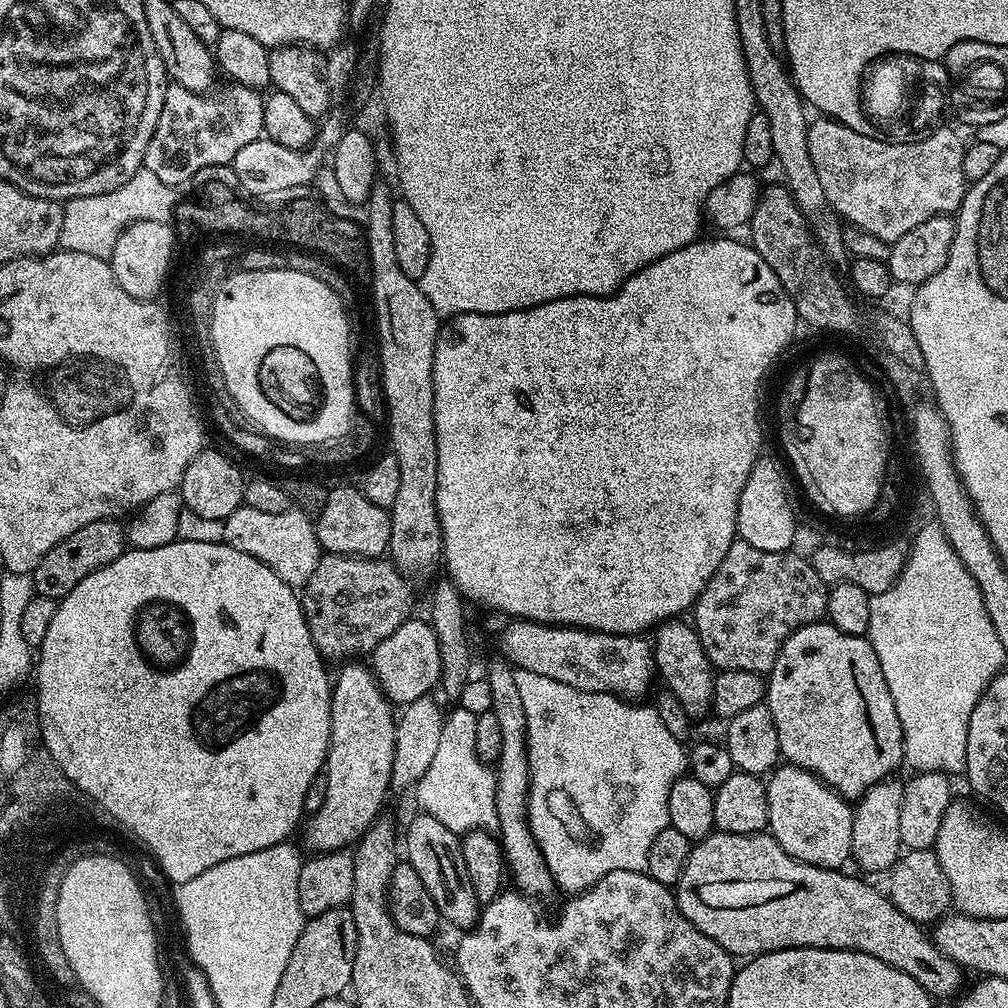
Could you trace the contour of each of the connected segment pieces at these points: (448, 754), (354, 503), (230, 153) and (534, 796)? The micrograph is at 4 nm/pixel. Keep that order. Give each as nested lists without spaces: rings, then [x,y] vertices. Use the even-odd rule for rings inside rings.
[[[459,706],[444,717],[438,750],[421,780],[416,784],[414,796],[421,813],[438,818],[444,826],[457,834],[477,830],[492,830],[496,820],[496,774],[483,764],[474,750],[474,726],[477,713]]]
[[[340,487],[331,495],[328,508],[315,517],[316,537],[321,549],[333,556],[366,556],[380,558],[388,552],[390,542],[390,522],[392,521],[389,509],[374,506],[370,498],[361,492],[359,487]]]
[[[175,82],[169,83],[164,95],[162,114],[158,114],[158,126],[154,126],[154,134],[144,151],[142,167],[150,170],[150,174],[156,175],[161,182],[173,186],[187,185],[198,170],[202,170],[205,166],[231,164],[242,146],[247,146],[250,142],[263,137],[264,96],[255,88],[247,88],[235,82],[228,82],[225,85],[221,92],[213,91],[211,94],[205,94],[186,90],[186,86]]]
[[[520,668],[516,669],[516,681],[518,695],[522,697],[522,707],[526,710],[528,723],[528,765],[532,771],[532,785],[528,788],[528,825],[542,850],[546,866],[556,884],[561,889],[565,888],[568,894],[579,894],[593,888],[613,870],[647,872],[646,854],[650,854],[650,845],[658,834],[662,834],[664,828],[669,827],[670,786],[674,786],[676,779],[688,772],[688,754],[685,745],[666,730],[666,725],[659,717],[657,709],[652,706],[647,708],[644,702],[633,702],[631,699],[623,699],[610,693],[586,693],[572,686],[566,686],[563,682],[556,682],[551,678]]]

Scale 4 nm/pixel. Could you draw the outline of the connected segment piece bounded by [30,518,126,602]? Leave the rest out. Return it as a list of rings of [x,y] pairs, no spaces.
[[[119,519],[99,520],[82,526],[82,530],[74,530],[70,538],[62,538],[54,550],[50,550],[38,562],[38,566],[31,572],[32,584],[36,588],[37,596],[45,596],[54,601],[60,601],[86,574],[114,562],[126,550],[126,528]]]

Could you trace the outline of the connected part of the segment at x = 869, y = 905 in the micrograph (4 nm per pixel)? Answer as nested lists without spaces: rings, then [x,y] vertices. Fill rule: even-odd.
[[[716,830],[705,840],[693,843],[692,852],[688,855],[680,880],[674,885],[674,891],[678,908],[684,917],[702,930],[706,938],[714,938],[714,942],[718,942],[718,946],[722,946],[722,950],[734,958],[751,958],[791,948],[833,948],[861,952],[870,954],[870,958],[878,958],[878,962],[886,962],[886,966],[894,966],[894,970],[902,970],[902,974],[910,974],[910,978],[914,978],[914,982],[918,982],[918,986],[922,986],[933,998],[955,997],[965,987],[965,969],[942,954],[933,937],[929,933],[927,936],[924,933],[927,931],[921,925],[906,918],[906,914],[902,914],[902,910],[898,910],[881,889],[879,892],[863,884],[859,875],[847,876],[846,873],[844,870],[819,868],[795,860],[786,854],[786,850],[782,850],[782,846],[778,846],[771,834],[730,834]]]

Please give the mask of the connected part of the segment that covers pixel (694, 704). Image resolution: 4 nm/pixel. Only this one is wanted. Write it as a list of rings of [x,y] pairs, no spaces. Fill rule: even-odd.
[[[673,618],[664,621],[655,629],[656,644],[651,645],[655,660],[655,671],[659,679],[664,679],[667,691],[672,692],[682,710],[691,718],[709,715],[712,712],[712,691],[716,681],[711,662],[706,658],[706,650],[691,623],[683,624],[683,619]]]

